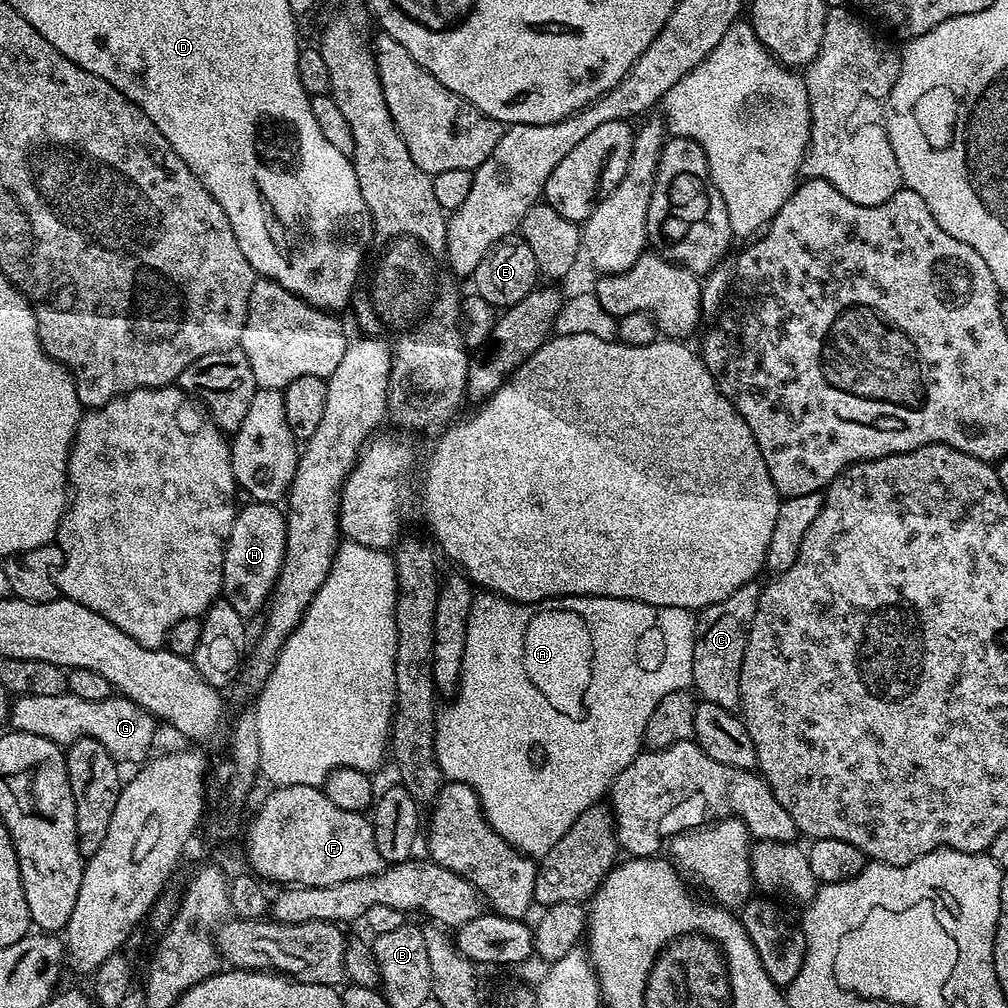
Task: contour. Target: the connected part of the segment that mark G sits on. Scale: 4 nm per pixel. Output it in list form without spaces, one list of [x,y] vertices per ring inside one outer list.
[[[69,691],[54,694],[54,698],[15,697],[10,704],[10,724],[15,731],[38,734],[61,746],[82,738],[94,738],[117,762],[129,760],[132,764],[137,763],[136,765],[149,759],[158,727],[156,717],[134,701],[127,700],[125,696],[113,694],[102,702],[86,702],[86,698],[78,698]]]

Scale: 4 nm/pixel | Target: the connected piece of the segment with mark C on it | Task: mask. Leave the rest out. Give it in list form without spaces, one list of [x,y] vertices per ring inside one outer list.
[[[753,582],[734,590],[730,598],[722,598],[722,602],[714,602],[699,609],[696,616],[692,684],[701,701],[717,704],[729,710],[739,709],[740,667],[746,654],[748,631],[754,622],[754,614],[758,614],[761,591],[761,585]]]

